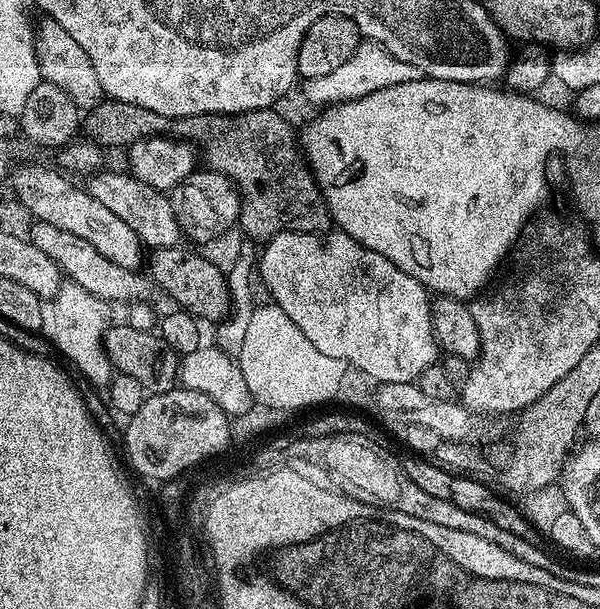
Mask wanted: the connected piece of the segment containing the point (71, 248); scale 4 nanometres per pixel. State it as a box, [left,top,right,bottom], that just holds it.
[30,221,154,305]

